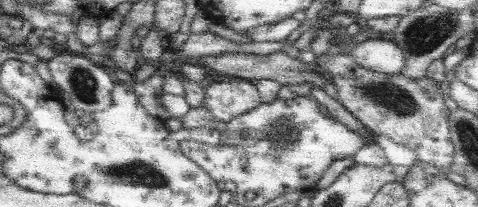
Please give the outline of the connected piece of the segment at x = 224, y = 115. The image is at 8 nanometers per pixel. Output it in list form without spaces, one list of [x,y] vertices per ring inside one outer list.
[[[223,79],[217,83],[205,83],[201,109],[207,109],[215,121],[229,123],[231,119],[251,113],[251,109],[259,109],[261,97],[257,85],[247,83],[243,79]]]

